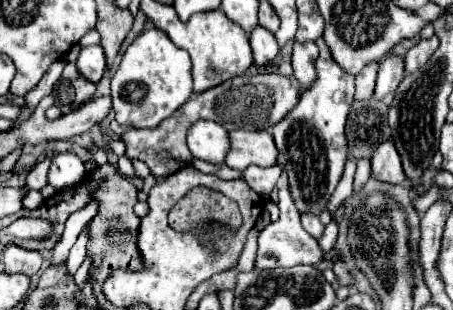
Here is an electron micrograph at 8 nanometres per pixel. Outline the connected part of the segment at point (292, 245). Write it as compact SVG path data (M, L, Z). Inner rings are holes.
M288 185L280 187L278 207L280 207L280 221L270 223L258 235L258 253L256 253L254 267L256 269L276 269L276 267L294 267L294 265L316 265L318 261L322 261L322 249L314 241L314 237L310 237L310 233L306 233L300 225L300 213L294 205L294 199L290 197Z

